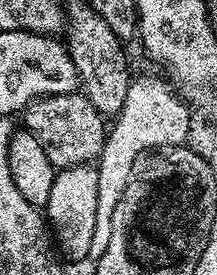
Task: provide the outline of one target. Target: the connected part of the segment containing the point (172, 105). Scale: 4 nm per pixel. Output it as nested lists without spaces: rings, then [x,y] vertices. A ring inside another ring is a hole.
[[[137,77],[125,86],[122,110],[113,118],[102,154],[96,162],[96,227],[92,231],[90,248],[90,257],[94,259],[104,255],[104,247],[108,247],[108,239],[112,236],[112,215],[116,212],[116,205],[120,203],[124,187],[130,181],[130,174],[134,172],[140,158],[151,151],[185,146],[186,136],[190,133],[192,113],[177,92],[165,80],[162,82],[156,77]]]

